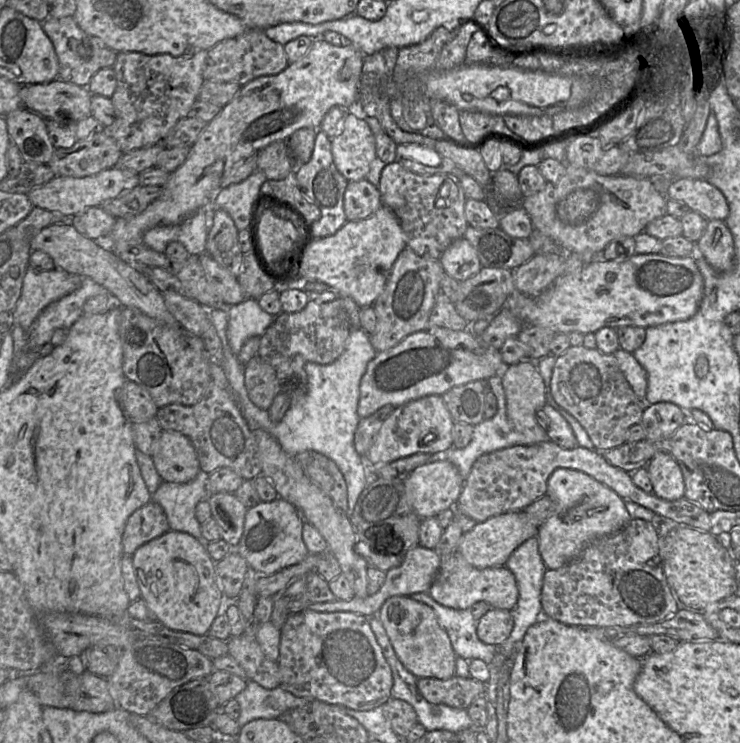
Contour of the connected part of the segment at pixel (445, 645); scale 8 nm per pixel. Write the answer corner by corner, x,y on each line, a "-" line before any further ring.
393,596
384,602
377,617
382,622
397,657
417,678
446,680
455,675
456,654
447,632
439,624
435,611
430,606
409,596

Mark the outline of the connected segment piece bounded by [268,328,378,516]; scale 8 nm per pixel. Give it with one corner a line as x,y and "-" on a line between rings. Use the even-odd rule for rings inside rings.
362,328
352,329
344,352
333,363
328,365
306,363
305,370
308,379
306,395
291,404
282,420
274,421
273,427
268,427
289,455
296,456
305,451
316,451
335,462
347,485
349,516
362,491
368,485
368,465
365,459
357,453
354,437
360,422
357,413
360,382
368,363
377,353
368,333

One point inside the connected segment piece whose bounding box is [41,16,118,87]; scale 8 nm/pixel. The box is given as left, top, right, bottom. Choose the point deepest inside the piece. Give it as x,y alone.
80,55

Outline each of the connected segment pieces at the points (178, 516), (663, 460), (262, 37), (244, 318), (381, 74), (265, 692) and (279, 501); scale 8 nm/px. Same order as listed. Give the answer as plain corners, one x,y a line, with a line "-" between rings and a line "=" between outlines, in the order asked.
200,469
197,476
188,483
174,483
163,481
158,489
152,494
152,501
158,503
165,511
171,530
186,532
207,544
203,538
201,524
195,515
195,508
198,502
209,496
206,483
209,473
=
656,453
646,468
653,486
653,494
669,501
684,497
685,483
682,470
669,453
=
248,29
208,50
203,78
205,82
233,82
243,86
258,77
278,74
288,65
284,45
268,38
264,30
=
246,298
238,304
227,307
226,311
227,339
235,355
248,338
261,337
275,320
275,316
264,311
254,298
=
387,47
379,52
364,57
362,75
359,84
359,102
366,115
376,118
384,131
393,139
397,145
419,144
435,149
439,140
427,136
406,132
395,122
391,114
390,100
396,94
396,83
393,80
394,68
399,53
398,47
=
249,680
235,699
240,706
240,714
236,719
240,727
253,719
278,718
289,710
303,708
315,700
297,697
280,686
267,689
254,680
=
280,497
271,502
261,501
248,508
242,537
234,549
247,561
251,573
274,574
309,555
302,537
304,523
301,513
290,502

